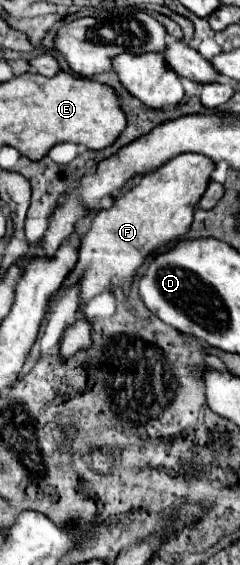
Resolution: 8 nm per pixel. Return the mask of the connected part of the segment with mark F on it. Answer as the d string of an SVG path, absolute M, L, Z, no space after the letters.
M180 154L172 160L168 160L164 166L156 168L154 172L144 174L142 178L136 180L136 184L122 192L118 198L114 198L112 206L106 210L100 210L92 218L90 230L80 238L80 248L78 248L78 262L72 270L72 274L66 276L62 288L52 296L48 304L46 318L50 316L52 306L56 304L58 296L64 292L68 284L76 284L80 288L80 314L78 318L64 328L60 344L58 344L58 356L60 360L68 360L74 356L78 350L88 350L92 348L92 324L88 322L84 314L84 306L100 292L114 292L120 290L124 296L130 294L132 280L138 272L138 268L144 264L144 260L158 250L164 244L170 244L176 238L184 238L190 230L192 216L194 216L194 206L198 204L200 196L204 194L208 182L210 182L210 172L214 170L214 164L200 154Z

